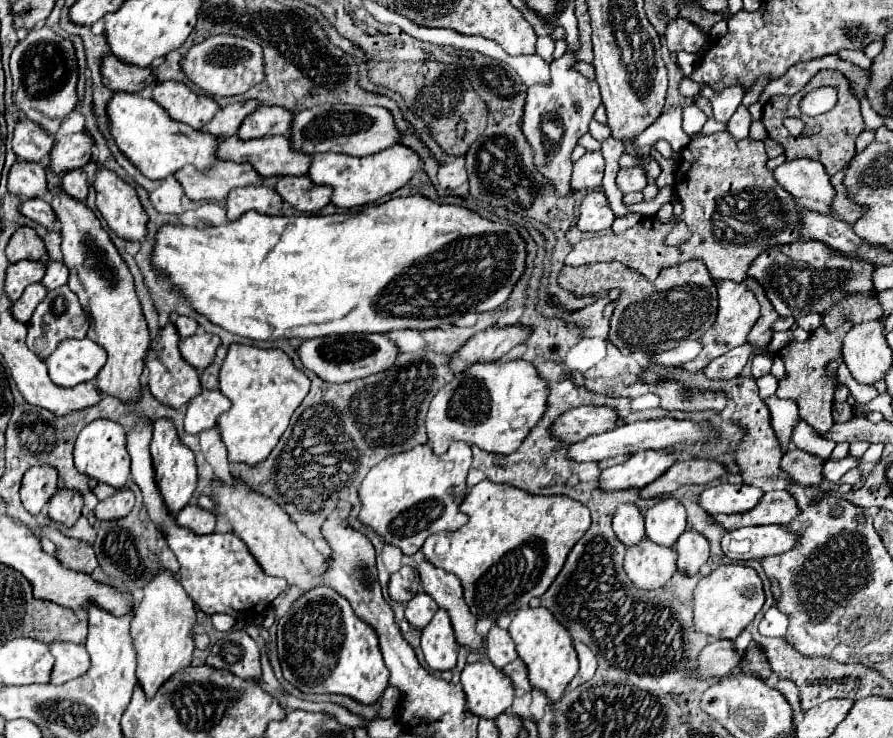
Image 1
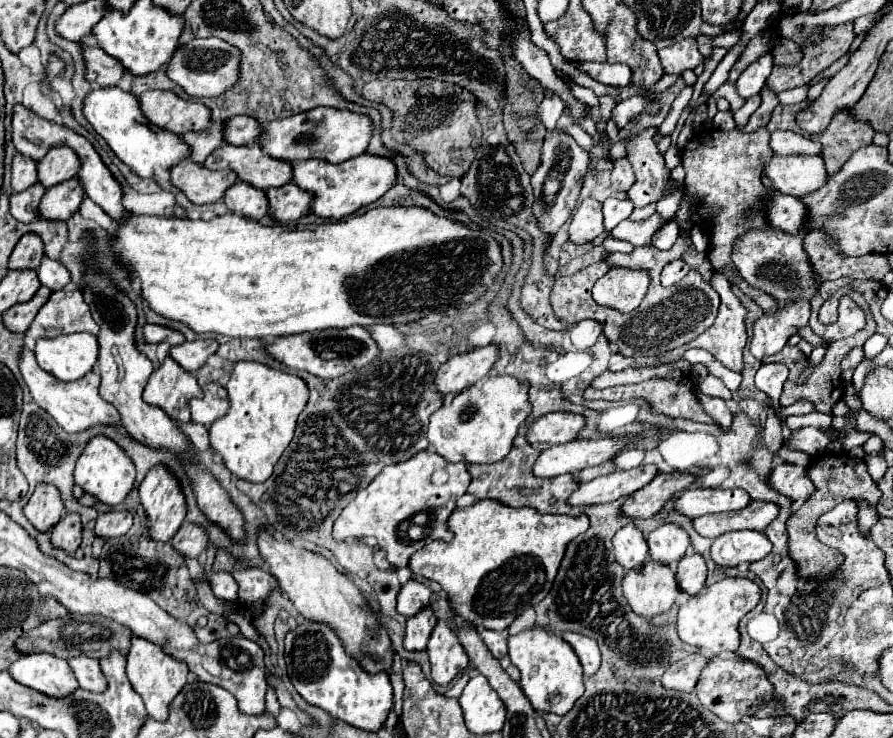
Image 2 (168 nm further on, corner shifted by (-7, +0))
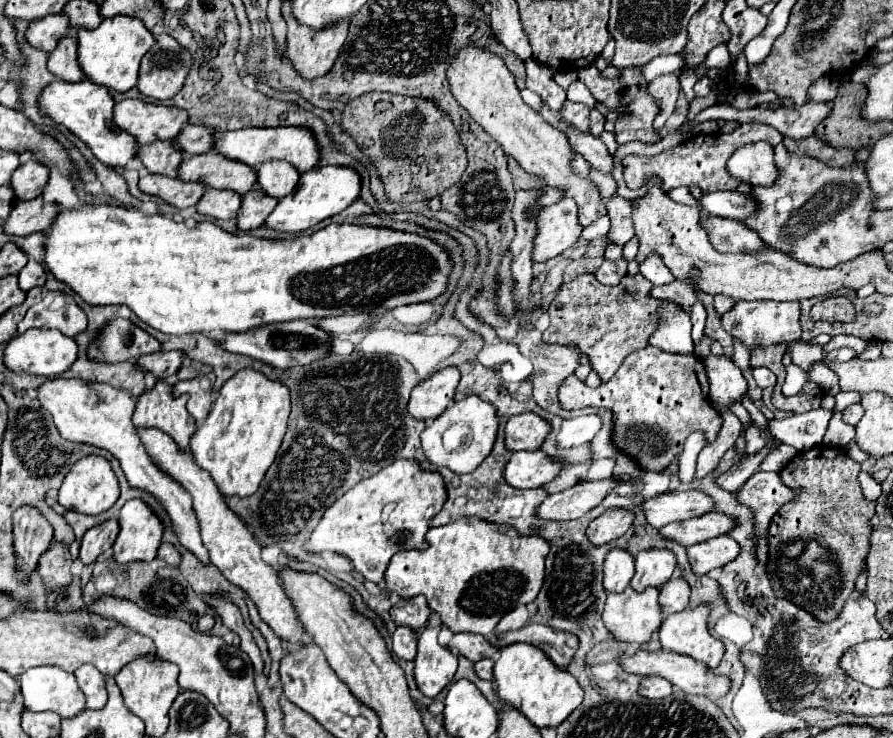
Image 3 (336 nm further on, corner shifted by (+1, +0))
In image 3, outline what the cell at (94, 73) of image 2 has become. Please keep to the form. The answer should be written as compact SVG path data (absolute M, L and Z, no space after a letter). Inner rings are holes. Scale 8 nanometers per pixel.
M64 36L56 50L50 52L48 70L66 82L80 82L84 80L84 70L78 64L78 42L72 36Z

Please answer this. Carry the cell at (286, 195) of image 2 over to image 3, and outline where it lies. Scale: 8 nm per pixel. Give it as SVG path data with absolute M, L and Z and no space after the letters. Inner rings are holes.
M254 188L242 198L242 210L238 214L238 228L240 230L254 230L266 222L266 218L276 208L278 198L268 196L266 192Z

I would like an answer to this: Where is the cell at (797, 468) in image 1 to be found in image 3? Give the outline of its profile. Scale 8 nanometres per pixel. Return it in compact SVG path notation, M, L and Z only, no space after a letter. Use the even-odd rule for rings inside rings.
M756 472L740 490L738 500L754 510L758 536L768 532L772 516L790 500L798 496L798 490L788 488L778 472Z

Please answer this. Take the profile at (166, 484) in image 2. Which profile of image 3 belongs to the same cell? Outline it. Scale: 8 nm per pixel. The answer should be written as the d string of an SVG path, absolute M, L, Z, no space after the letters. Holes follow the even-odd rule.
M140 498L128 500L120 510L120 534L114 542L114 558L118 562L152 560L162 542L164 524L154 510Z

